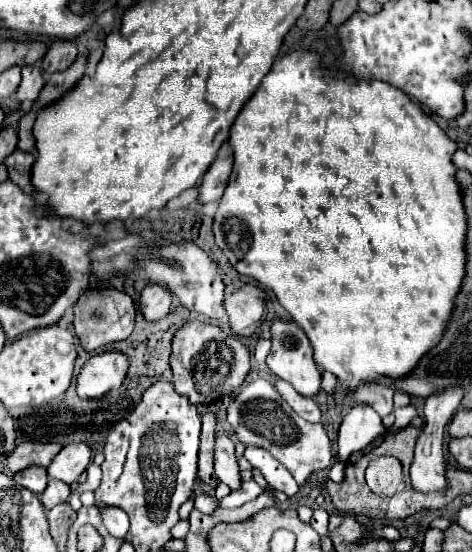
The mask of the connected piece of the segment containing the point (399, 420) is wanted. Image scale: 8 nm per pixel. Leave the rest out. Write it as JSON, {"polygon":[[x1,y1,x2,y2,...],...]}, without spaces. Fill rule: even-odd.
{"polygon":[[408,405,408,407,400,407,400,409,396,409,394,413,396,413,396,423,394,423,394,425,392,425,388,431,396,431,396,429,402,429,402,427,410,425,410,421,412,421,414,417,418,417,418,413,416,413,416,407,414,407,414,405]]}

